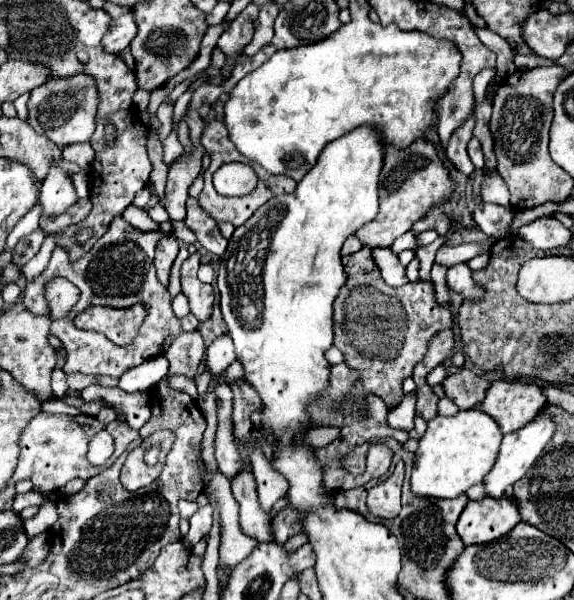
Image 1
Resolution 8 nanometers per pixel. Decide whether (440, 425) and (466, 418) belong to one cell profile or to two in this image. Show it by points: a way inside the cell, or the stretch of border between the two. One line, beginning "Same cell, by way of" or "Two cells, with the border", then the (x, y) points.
Same cell, by way of (453, 426)

